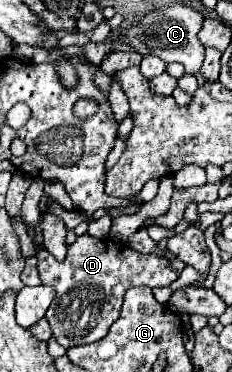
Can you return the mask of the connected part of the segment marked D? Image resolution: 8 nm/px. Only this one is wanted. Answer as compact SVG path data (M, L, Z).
M88 234L76 238L76 242L68 246L68 256L62 262L58 262L46 250L38 250L36 258L42 284L54 286L58 292L46 312L46 318L54 332L54 338L64 348L102 340L120 316L122 298L128 288L170 286L180 276L164 258L140 254L128 246L116 244L110 238L92 238Z

